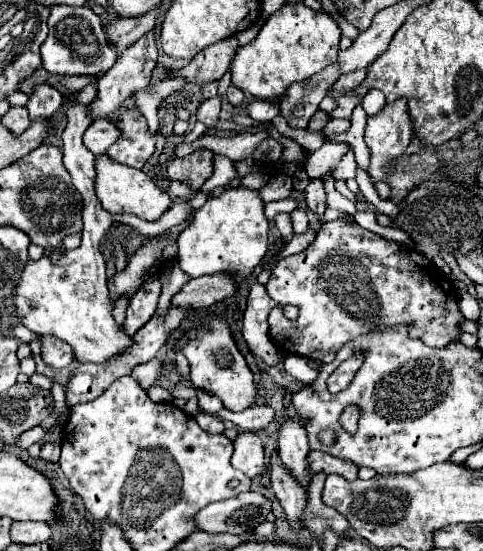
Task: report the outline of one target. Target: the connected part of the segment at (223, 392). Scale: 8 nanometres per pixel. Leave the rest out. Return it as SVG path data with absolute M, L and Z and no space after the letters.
M222 322L222 332L214 330L214 332L206 332L204 336L198 336L194 340L188 340L188 342L180 340L180 350L190 362L194 386L218 396L222 400L224 408L240 412L240 410L246 410L256 404L258 386L254 382L254 374L250 372L244 356L238 352L236 342L230 336L226 322Z

